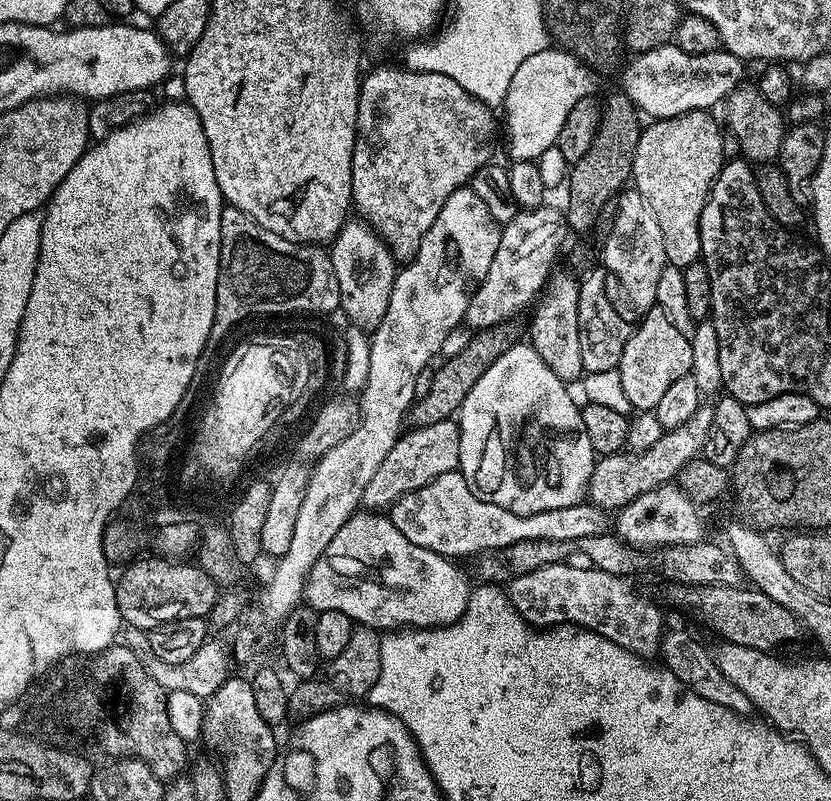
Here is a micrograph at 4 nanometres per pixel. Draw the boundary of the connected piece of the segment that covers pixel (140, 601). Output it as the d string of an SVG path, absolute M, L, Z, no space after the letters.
M155 558L156 560L136 560L115 581L116 601L120 611L121 621L125 625L151 630L159 624L169 624L181 618L207 617L214 606L218 595L218 584L210 578L205 568L199 563L184 564L188 562L177 562L172 558Z

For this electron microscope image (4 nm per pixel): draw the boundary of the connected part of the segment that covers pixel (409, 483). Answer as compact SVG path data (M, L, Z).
M455 419L434 422L421 428L413 427L411 431L401 435L390 454L386 454L382 466L378 466L374 478L370 478L370 486L366 486L362 501L365 509L387 509L406 494L434 482L434 478L459 469L460 426Z

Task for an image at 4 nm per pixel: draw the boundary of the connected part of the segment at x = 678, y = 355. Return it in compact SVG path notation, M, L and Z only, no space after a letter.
M649 308L643 313L640 325L631 329L626 350L622 350L619 374L622 378L622 386L630 398L630 406L633 410L655 410L662 394L678 378L689 375L692 370L692 341L683 336L674 322L666 318L661 308Z

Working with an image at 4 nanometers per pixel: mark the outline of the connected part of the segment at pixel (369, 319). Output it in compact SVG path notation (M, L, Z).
M349 222L331 241L330 255L334 274L340 287L341 313L348 315L349 325L365 330L374 330L381 322L388 309L390 290L396 281L398 262L379 236L363 222Z

